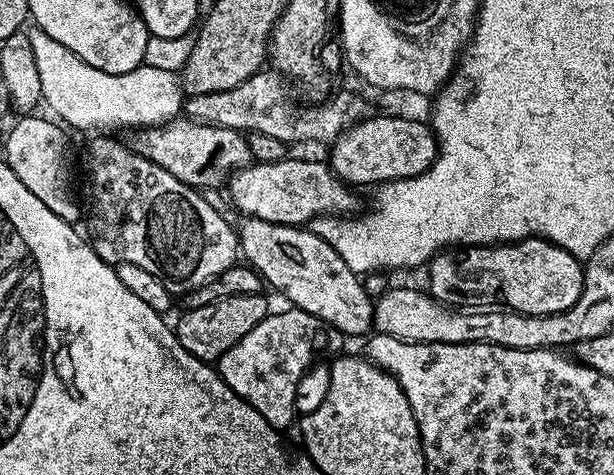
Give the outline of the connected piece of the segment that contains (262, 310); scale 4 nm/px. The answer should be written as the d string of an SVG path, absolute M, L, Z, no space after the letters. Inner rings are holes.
M239 294L182 311L181 321L175 324L179 342L191 354L195 354L195 358L216 362L223 353L231 350L231 346L235 346L235 342L239 342L239 338L243 338L243 334L251 334L251 330L255 330L255 326L259 326L259 322L269 315L271 305L263 297L261 294Z

